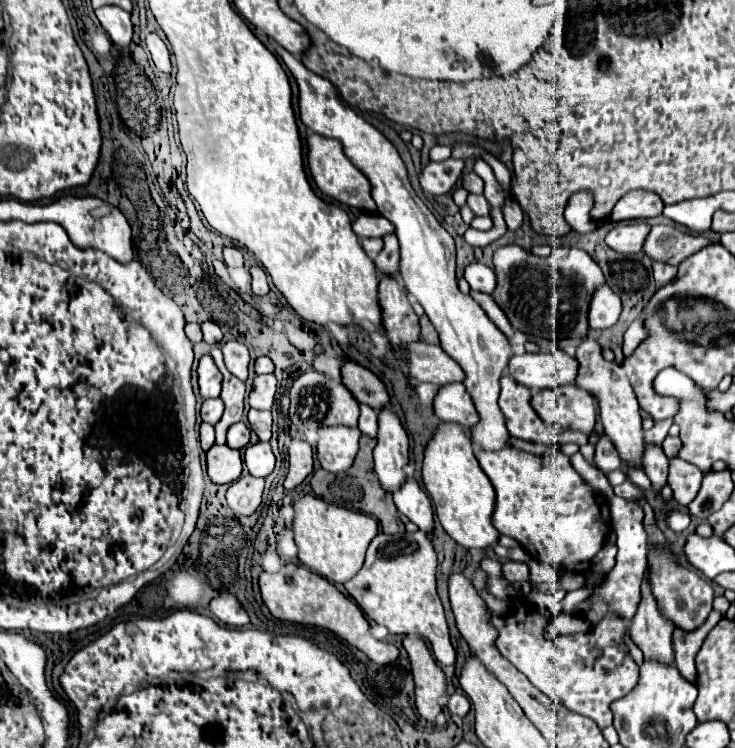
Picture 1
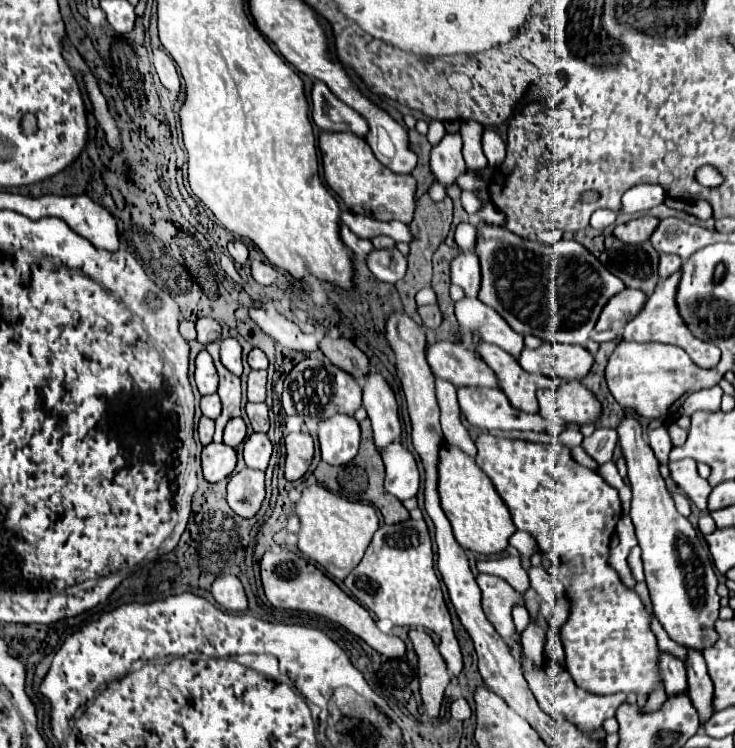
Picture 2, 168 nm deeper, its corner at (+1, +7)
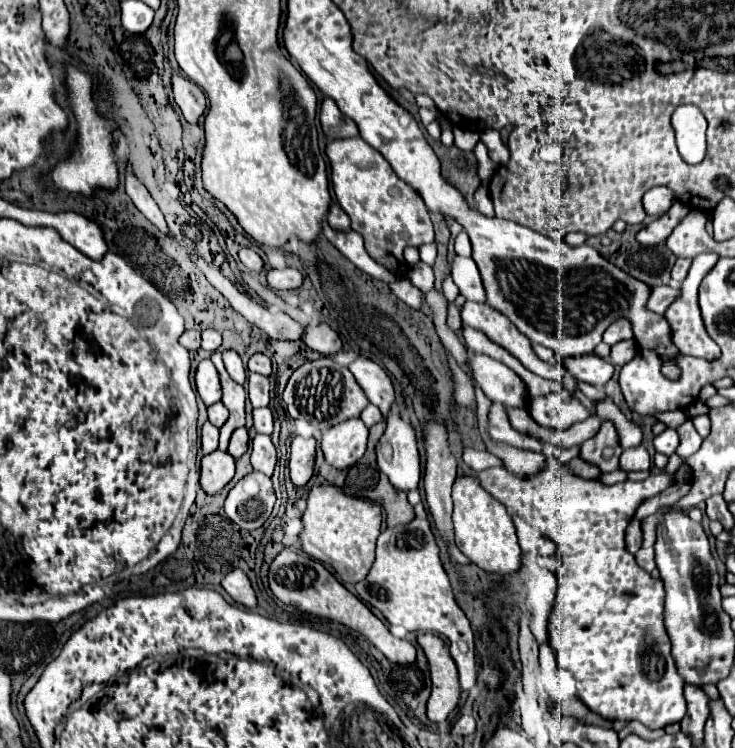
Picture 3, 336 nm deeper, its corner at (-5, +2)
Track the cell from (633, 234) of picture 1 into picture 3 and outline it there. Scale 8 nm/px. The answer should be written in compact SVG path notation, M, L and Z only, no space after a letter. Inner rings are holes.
M674 202L672 208L670 208L664 216L648 222L648 224L636 234L636 240L638 240L640 244L658 244L658 242L664 242L664 240L670 236L670 232L674 230L674 226L676 226L688 212L690 212L688 206L684 206L682 202Z

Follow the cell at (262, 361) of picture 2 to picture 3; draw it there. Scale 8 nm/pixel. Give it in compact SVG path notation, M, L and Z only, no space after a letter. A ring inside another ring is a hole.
M254 354L248 362L248 370L250 372L258 372L258 374L264 374L264 376L270 376L272 372L272 362L266 354Z

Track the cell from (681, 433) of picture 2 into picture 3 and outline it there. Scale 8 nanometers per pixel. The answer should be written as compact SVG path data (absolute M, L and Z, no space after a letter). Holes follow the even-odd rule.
M686 420L682 426L678 426L678 436L680 436L680 446L678 446L676 454L680 454L682 458L688 458L690 454L694 454L702 444L702 438L698 436L698 432L694 430L690 420Z

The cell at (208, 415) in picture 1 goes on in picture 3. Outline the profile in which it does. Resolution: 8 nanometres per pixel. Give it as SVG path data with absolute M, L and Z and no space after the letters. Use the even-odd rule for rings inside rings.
M222 402L212 404L212 406L208 408L208 420L210 420L216 428L220 428L220 426L228 420L228 410L226 410L226 406L224 406Z

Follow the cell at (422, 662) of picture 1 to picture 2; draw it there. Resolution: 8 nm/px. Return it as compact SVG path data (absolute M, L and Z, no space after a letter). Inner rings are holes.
M422 627L410 629L408 637L418 655L418 677L420 677L420 695L422 695L424 711L430 717L438 717L444 691L450 683L446 663L438 647L434 645L432 637Z

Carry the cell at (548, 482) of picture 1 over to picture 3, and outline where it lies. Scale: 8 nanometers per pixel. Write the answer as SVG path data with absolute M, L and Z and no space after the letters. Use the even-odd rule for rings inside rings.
M548 456L546 458L546 464L540 472L536 472L534 476L518 476L508 472L508 468L504 464L500 466L494 466L494 468L488 468L488 470L482 470L478 472L478 478L480 478L480 484L496 498L500 500L504 506L512 508L512 512L516 512L524 522L528 522L530 526L534 526L536 530L540 530L542 536L550 538L556 548L558 548L558 554L562 558L562 568L560 568L560 576L558 576L558 592L556 592L554 600L554 610L552 610L552 616L550 616L550 624L548 624L548 632L550 632L550 644L554 646L556 650L556 658L558 658L558 666L562 668L568 668L574 678L576 678L576 688L578 688L578 698L592 710L592 712L598 712L602 714L602 718L606 720L616 720L616 718L626 718L626 720L640 720L644 726L648 728L664 728L666 724L670 722L680 722L682 716L686 714L686 700L684 700L684 694L682 694L682 688L684 688L684 680L680 678L678 674L678 668L676 668L676 662L670 654L670 642L668 642L668 634L664 630L664 622L662 622L662 610L664 610L664 584L660 584L658 580L650 578L648 572L644 572L634 556L624 548L624 530L630 522L630 518L634 516L636 508L646 500L646 498L652 498L656 494L660 494L662 490L666 490L670 484L674 484L674 476L666 476L666 474L658 474L658 476L648 476L646 480L642 482L620 482L620 484L614 484L614 486L608 486L600 480L586 480L586 478L580 478L580 476L574 476L568 468L568 464L562 464L556 456Z

